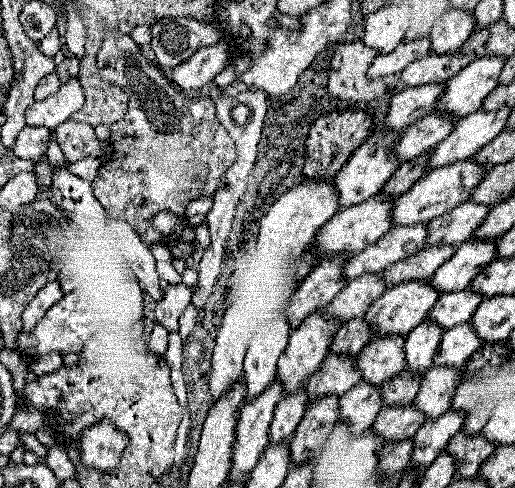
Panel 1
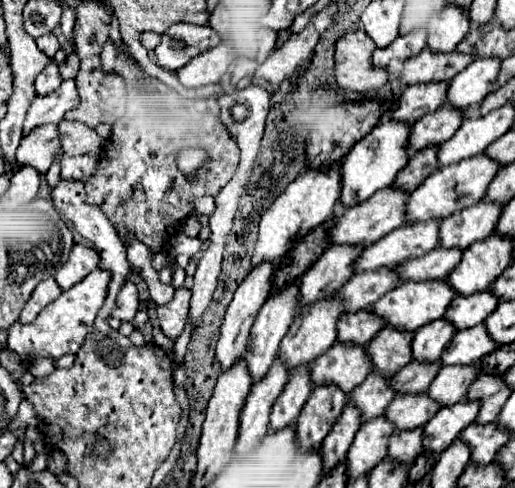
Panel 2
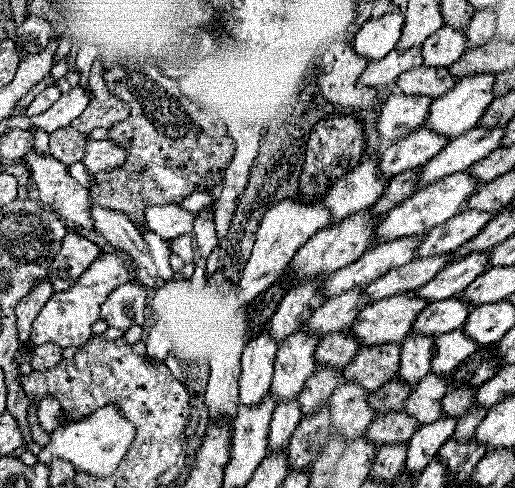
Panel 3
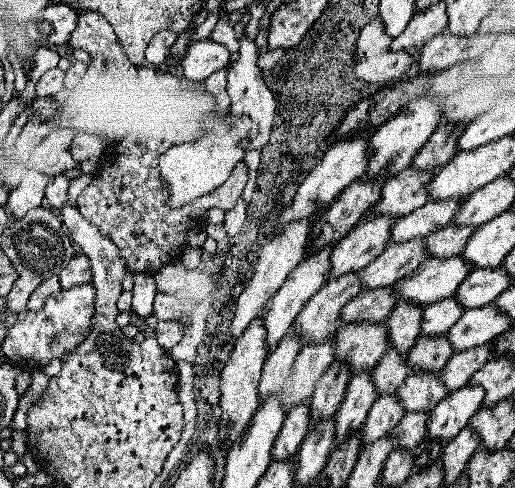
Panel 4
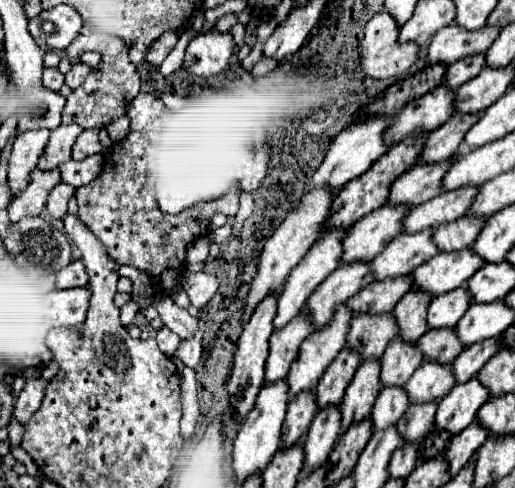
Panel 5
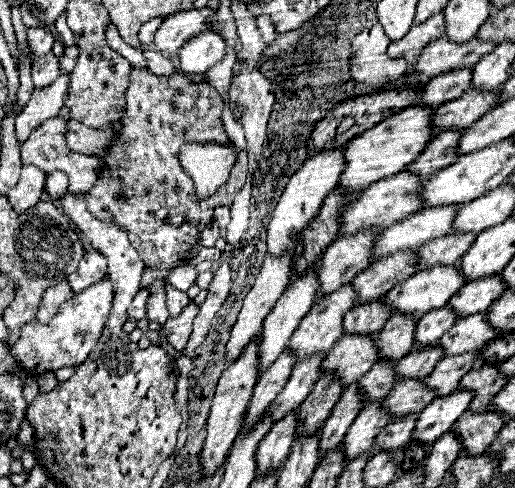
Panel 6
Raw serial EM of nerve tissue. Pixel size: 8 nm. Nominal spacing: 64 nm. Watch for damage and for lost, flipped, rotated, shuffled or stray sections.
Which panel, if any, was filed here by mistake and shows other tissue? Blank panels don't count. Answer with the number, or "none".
none

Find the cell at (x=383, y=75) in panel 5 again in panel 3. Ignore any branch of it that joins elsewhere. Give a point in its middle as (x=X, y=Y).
(x=338, y=72)

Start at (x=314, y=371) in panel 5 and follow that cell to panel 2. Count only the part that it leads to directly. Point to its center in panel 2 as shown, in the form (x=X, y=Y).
(x=290, y=403)

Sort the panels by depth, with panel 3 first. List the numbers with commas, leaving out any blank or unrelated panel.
3, 1, 2, 6, 4, 5

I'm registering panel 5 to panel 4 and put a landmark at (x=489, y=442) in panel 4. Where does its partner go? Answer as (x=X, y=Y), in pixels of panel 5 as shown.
(x=489, y=442)

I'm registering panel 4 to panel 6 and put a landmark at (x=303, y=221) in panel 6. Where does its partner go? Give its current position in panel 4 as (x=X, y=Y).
(x=312, y=220)

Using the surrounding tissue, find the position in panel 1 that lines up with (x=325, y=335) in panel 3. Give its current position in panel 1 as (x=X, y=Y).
(x=334, y=333)

